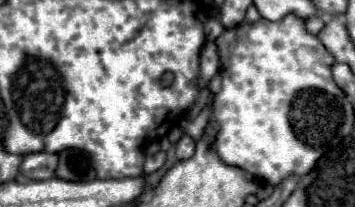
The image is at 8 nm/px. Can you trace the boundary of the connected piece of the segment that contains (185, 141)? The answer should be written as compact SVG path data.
M182 136L176 144L176 158L178 160L188 160L194 154L194 148L196 148L196 142L190 136Z

